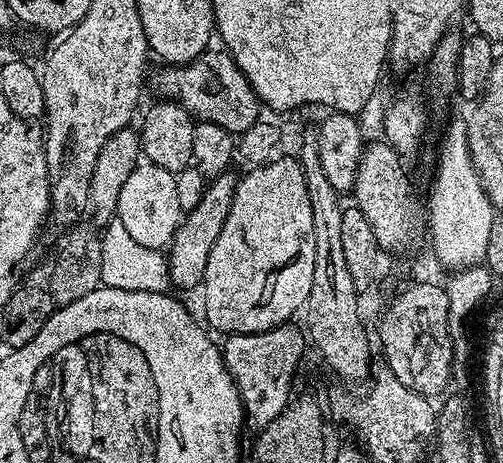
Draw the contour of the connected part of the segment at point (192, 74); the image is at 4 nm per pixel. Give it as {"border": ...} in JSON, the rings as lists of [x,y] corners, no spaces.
{"border":[[[209,48],[193,62],[185,65],[162,65],[157,75],[152,75],[151,86],[161,100],[178,102],[197,122],[210,122],[229,134],[240,136],[261,117],[263,103],[251,88],[247,76],[235,64],[224,48]]]}

